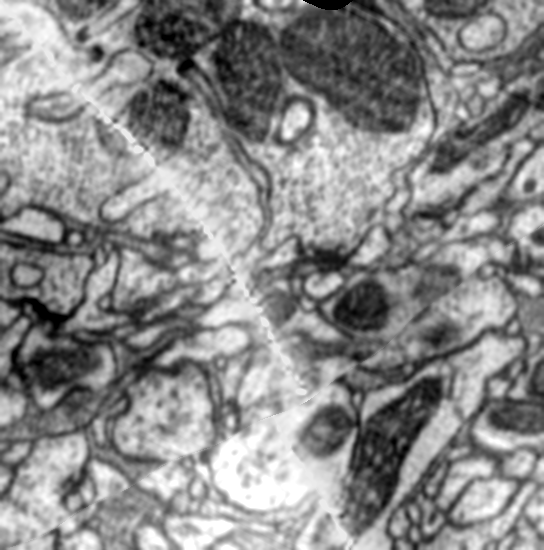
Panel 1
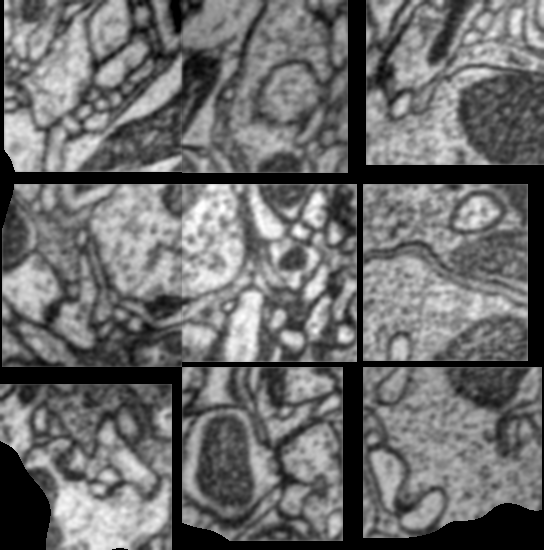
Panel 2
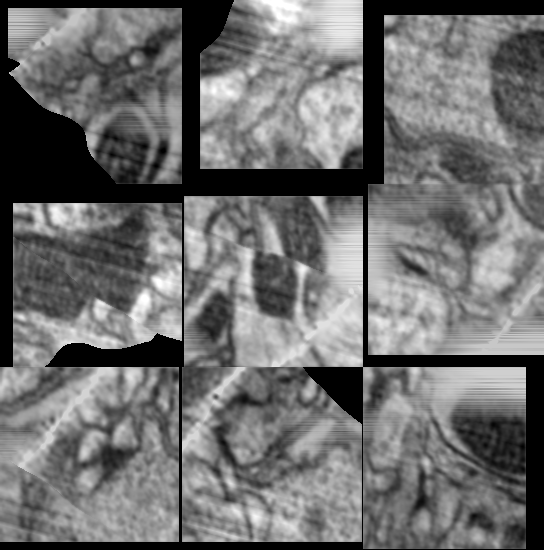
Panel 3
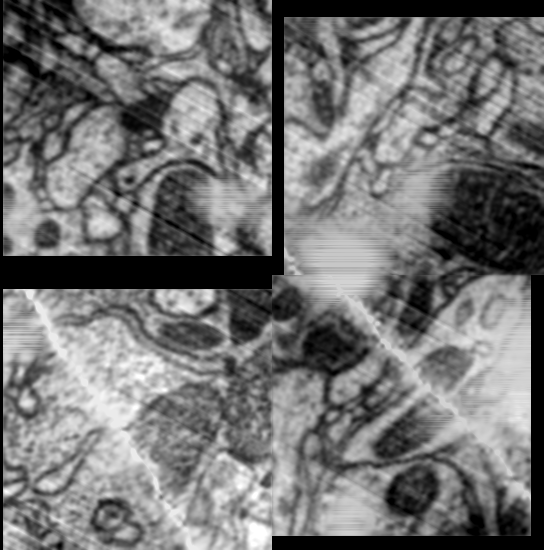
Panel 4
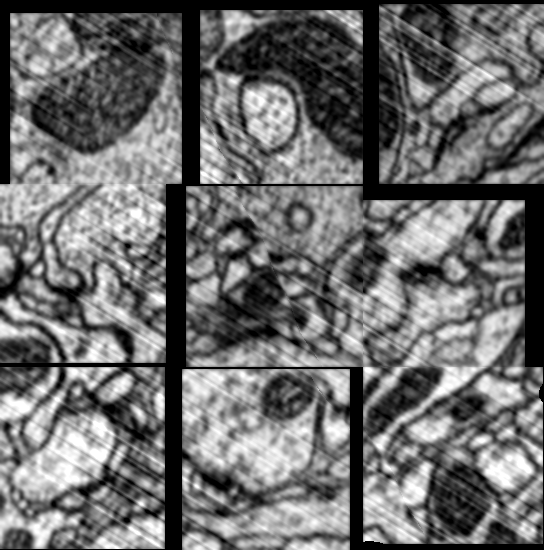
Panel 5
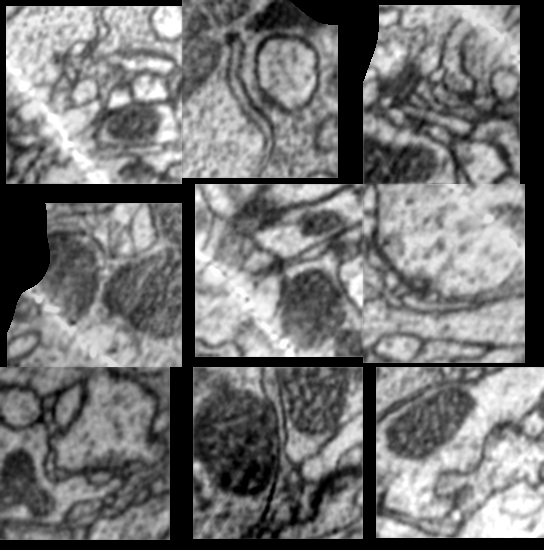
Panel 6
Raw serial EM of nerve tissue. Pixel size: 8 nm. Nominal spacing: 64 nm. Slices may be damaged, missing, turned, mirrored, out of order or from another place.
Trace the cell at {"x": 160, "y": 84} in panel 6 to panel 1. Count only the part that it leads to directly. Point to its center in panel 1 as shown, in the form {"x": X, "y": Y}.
{"x": 320, "y": 284}

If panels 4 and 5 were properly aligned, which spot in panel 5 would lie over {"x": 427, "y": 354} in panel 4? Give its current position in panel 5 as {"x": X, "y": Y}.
{"x": 437, "y": 389}

